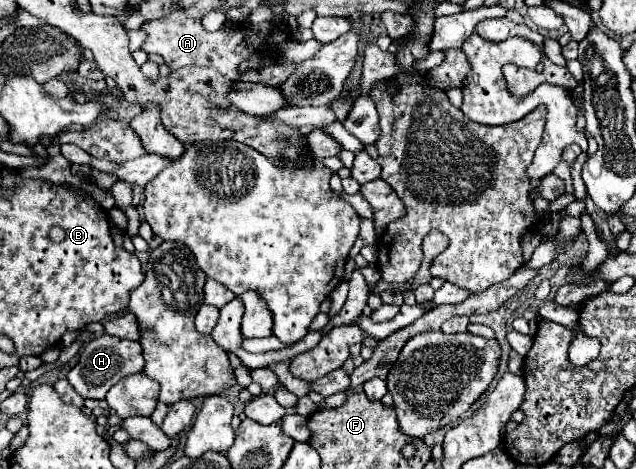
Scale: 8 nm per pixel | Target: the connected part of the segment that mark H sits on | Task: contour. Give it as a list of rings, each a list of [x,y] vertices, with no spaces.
[[[103,334],[103,336],[97,336],[85,344],[85,348],[79,354],[79,362],[75,364],[75,368],[69,370],[67,380],[77,390],[77,394],[81,394],[83,398],[101,400],[111,390],[111,386],[115,386],[123,376],[141,372],[143,366],[145,366],[145,360],[143,360],[143,352],[141,352],[139,342]]]

